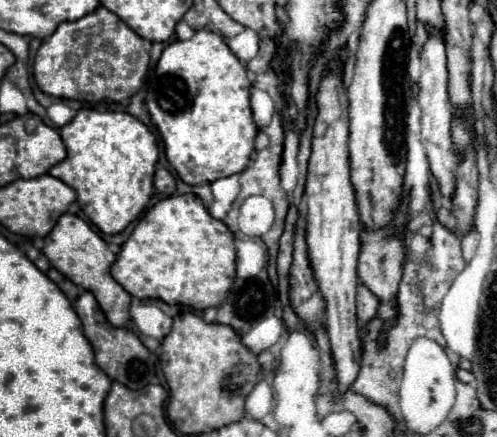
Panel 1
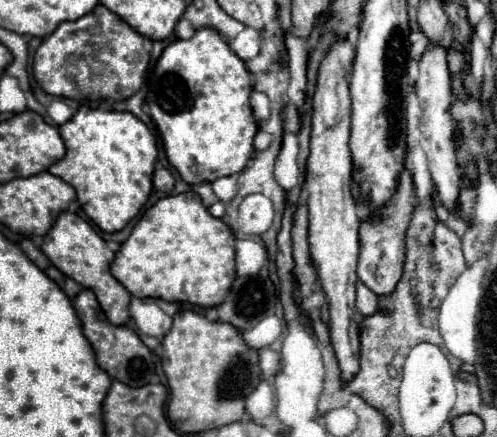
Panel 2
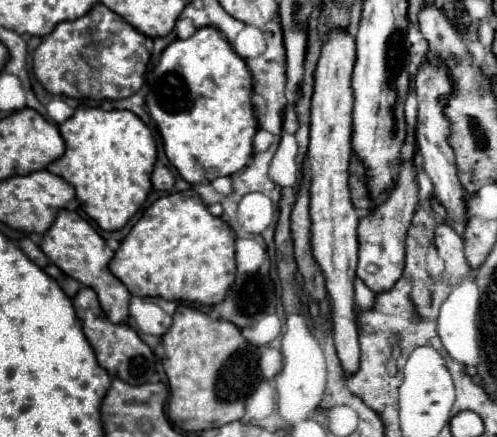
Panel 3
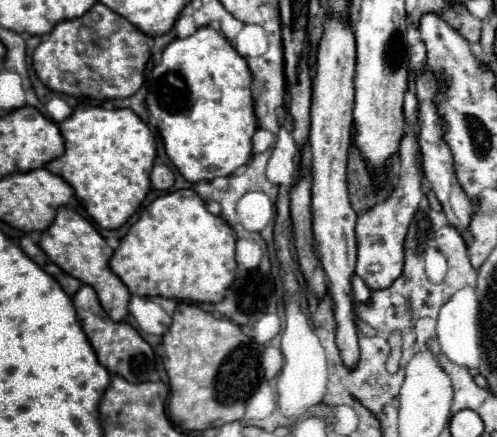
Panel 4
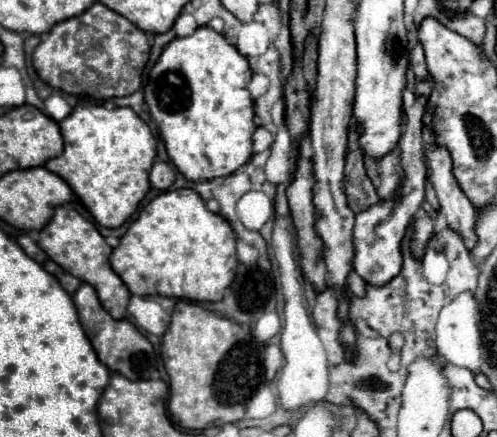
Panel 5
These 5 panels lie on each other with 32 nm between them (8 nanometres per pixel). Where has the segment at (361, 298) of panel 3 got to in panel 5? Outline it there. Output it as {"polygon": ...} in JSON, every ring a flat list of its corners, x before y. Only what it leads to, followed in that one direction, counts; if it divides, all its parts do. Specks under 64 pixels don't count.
{"polygon":[[352,270,350,272,350,276,348,276,348,288,350,288,350,292,354,294,354,296,360,296,360,298,364,298,364,292,366,292,366,282]]}

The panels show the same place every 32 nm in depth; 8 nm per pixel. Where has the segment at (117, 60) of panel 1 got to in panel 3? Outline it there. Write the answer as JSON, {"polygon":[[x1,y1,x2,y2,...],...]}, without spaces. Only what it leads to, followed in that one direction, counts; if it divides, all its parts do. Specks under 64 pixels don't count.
{"polygon":[[96,4,86,16,72,22,60,22,34,52,34,74,56,96,78,100,120,100,140,90,150,52,144,46,146,36,134,30,124,18]]}

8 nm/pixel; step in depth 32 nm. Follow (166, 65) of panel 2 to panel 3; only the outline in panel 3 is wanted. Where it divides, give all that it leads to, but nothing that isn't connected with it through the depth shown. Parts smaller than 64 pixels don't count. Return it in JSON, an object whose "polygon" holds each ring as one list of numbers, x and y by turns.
{"polygon":[[206,26,188,40,174,40,164,48,154,76,156,84,146,96,146,106,162,134,166,156,180,176,200,184,242,170,252,156,252,138,258,132,250,102,252,74,224,36]]}

